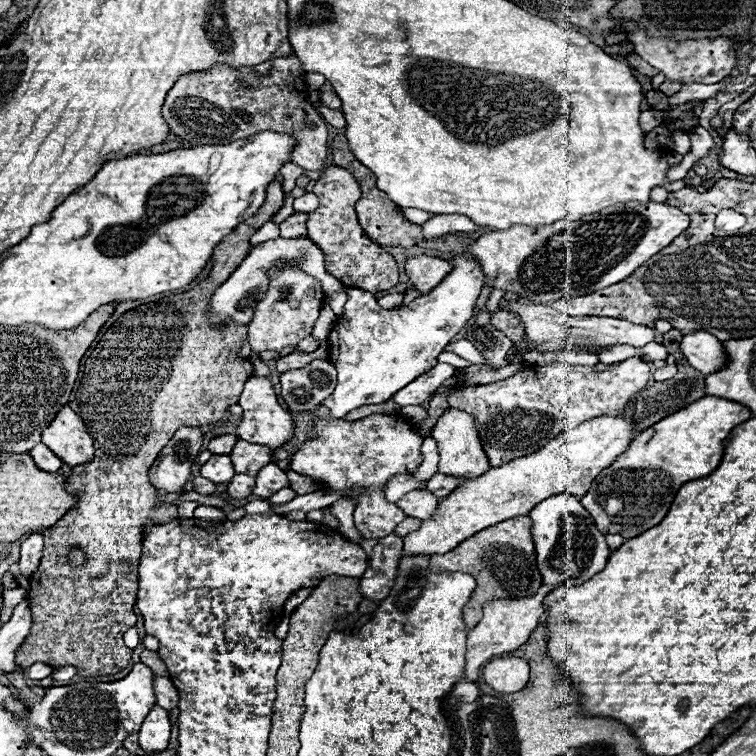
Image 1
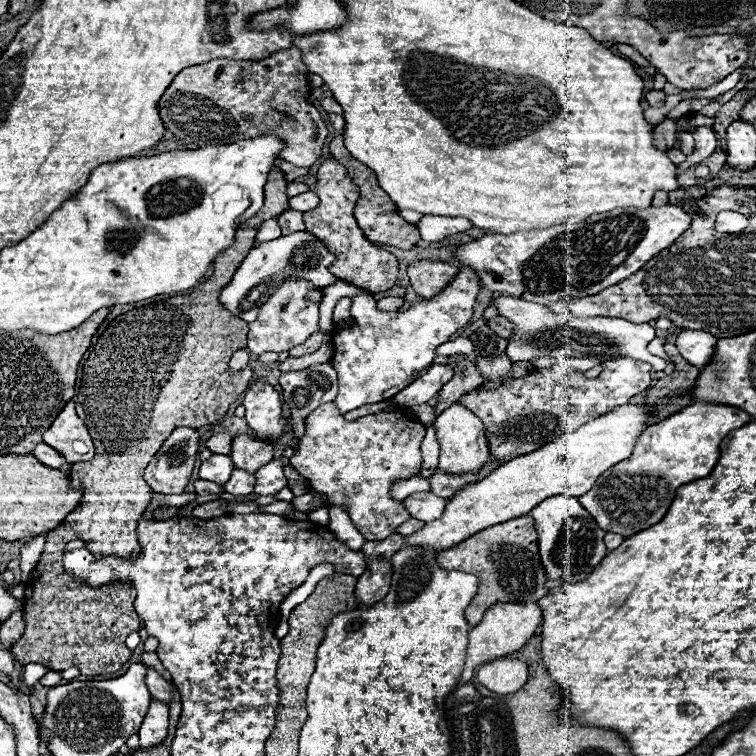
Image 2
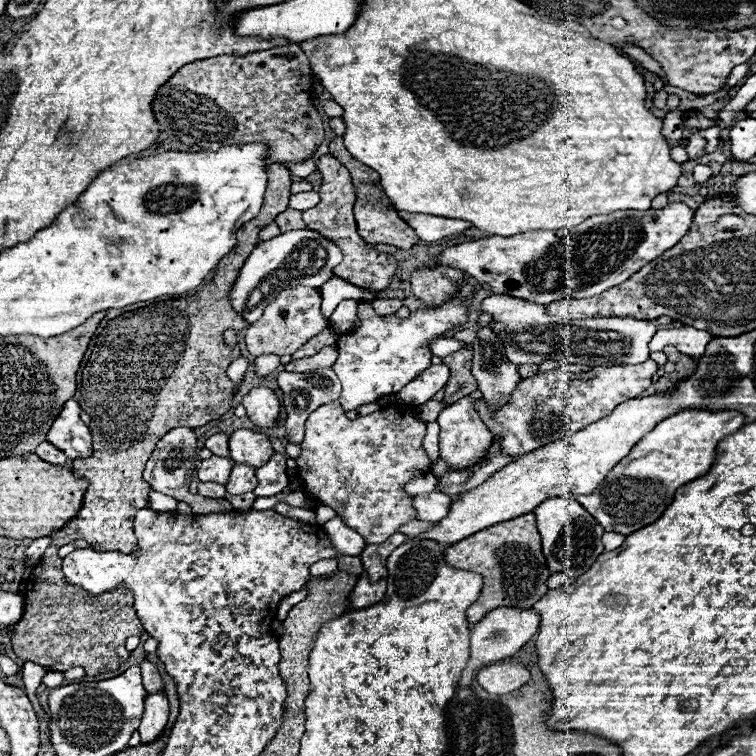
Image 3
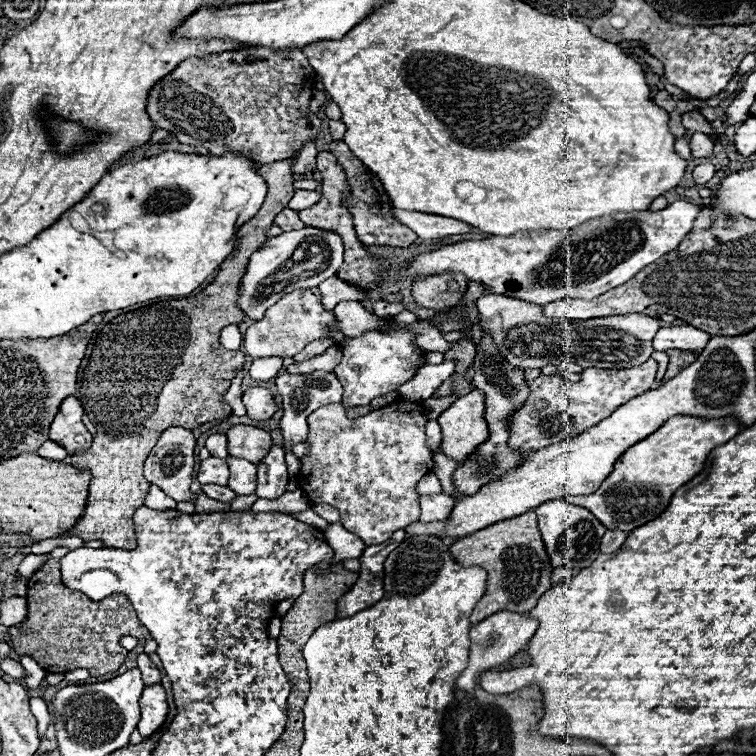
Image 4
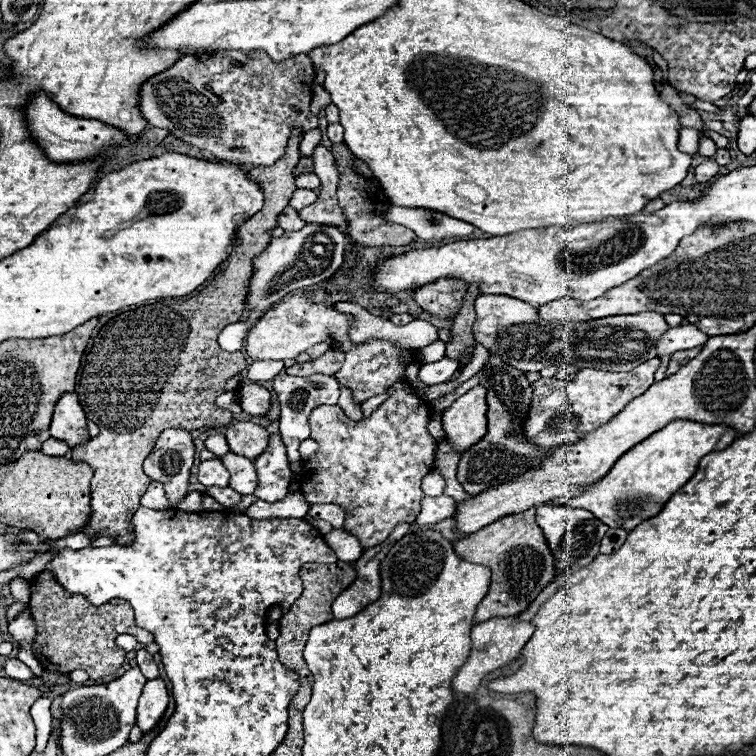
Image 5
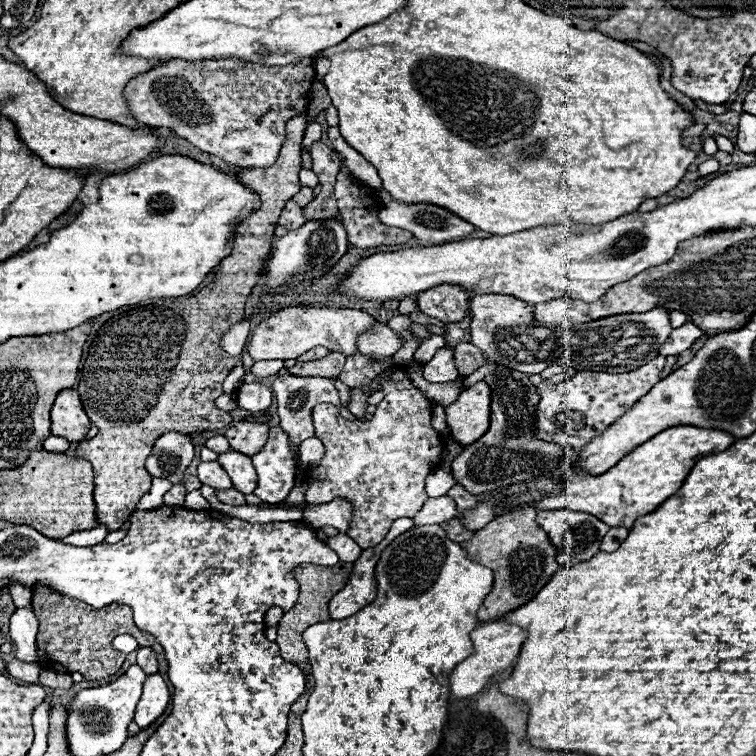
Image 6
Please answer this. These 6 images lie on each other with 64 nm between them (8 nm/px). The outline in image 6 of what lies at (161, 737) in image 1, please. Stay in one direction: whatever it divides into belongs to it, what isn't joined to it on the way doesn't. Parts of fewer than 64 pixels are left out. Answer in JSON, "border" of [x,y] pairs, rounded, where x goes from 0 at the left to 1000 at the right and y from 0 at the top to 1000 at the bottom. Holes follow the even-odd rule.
{"border":[[[196,892],[188,910],[188,923],[180,934],[177,955],[185,963],[196,963],[206,950],[214,947],[214,942],[222,934],[222,926],[225,926],[225,915],[217,897],[212,892]]]}

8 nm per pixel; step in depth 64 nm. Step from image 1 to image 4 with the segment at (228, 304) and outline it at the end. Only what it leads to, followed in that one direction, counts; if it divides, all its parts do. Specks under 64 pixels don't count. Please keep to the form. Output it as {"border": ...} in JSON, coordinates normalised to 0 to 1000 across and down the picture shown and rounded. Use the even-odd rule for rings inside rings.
{"border":[[[405,299],[399,304],[373,307],[370,312],[357,315],[349,328],[336,333],[328,347],[325,365],[317,378],[315,405],[333,423],[344,423],[352,407],[365,402],[376,389],[392,384],[394,378],[415,378],[415,368],[437,368],[452,352],[452,315],[444,307]],[[450,399],[442,410],[444,421],[450,421],[450,437],[460,447],[474,447],[487,437],[516,439],[516,429],[508,421],[489,415],[476,399]]]}

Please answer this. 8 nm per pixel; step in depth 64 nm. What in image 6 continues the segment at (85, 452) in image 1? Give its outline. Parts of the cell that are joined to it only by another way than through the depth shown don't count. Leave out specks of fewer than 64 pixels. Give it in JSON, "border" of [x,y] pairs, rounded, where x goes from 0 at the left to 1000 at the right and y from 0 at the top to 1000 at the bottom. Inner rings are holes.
{"border":[[[82,516],[69,537],[69,574],[85,577],[90,585],[108,585],[119,566],[119,556],[108,540],[101,516]]]}

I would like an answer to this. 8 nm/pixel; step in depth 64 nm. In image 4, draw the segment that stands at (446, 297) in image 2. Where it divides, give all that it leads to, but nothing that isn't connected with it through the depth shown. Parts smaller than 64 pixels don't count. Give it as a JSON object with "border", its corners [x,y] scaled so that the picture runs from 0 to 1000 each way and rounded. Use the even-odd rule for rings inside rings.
{"border":[[[484,439],[474,447],[458,447],[452,458],[452,479],[442,487],[450,508],[455,511],[452,532],[458,537],[484,537],[492,526],[526,516],[529,508],[542,503],[553,487],[561,481],[561,463],[548,458],[548,444],[542,439]]]}

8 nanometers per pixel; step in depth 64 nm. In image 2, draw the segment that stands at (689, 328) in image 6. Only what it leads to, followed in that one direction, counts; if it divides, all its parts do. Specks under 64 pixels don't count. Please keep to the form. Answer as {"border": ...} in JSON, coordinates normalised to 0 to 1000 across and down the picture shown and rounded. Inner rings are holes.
{"border":[[[899,437],[899,442],[894,442],[894,460],[913,481],[923,487],[929,487],[939,476],[944,455],[947,447],[929,437]],[[870,444],[870,447],[865,447],[865,450],[857,455],[857,463],[860,463],[861,468],[877,474],[885,479],[885,471],[881,468],[878,462],[878,444]]]}

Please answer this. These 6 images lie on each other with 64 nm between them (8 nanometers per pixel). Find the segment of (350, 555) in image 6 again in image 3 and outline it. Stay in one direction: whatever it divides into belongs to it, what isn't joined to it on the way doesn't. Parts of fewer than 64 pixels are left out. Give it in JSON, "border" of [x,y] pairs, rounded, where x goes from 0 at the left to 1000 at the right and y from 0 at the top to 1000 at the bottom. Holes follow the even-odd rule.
{"border":[[[444,683],[444,688],[431,690],[429,701],[431,701],[434,712],[439,714],[439,722],[444,725],[444,730],[450,735],[455,735],[455,733],[458,735],[463,735],[463,733],[474,735],[484,722],[484,717],[476,706],[466,704],[466,698],[460,698],[455,690],[450,690],[450,683]],[[423,741],[410,749],[410,762],[431,762],[444,754],[444,746],[447,741]]]}

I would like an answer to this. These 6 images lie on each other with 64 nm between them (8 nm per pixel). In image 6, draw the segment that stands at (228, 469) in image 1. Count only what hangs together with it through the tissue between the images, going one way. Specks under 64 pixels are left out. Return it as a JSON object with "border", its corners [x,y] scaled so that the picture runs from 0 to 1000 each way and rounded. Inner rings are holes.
{"border":[[[267,611],[262,616],[262,632],[267,640],[280,643],[283,648],[302,648],[307,646],[304,630],[296,624],[296,619],[291,619],[288,611]]]}

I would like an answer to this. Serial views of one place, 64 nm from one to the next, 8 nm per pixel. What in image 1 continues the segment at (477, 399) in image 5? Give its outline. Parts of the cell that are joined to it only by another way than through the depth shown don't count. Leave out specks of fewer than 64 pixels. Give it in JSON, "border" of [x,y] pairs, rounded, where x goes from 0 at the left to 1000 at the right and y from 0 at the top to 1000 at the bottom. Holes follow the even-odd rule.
{"border":[[[593,540],[579,553],[577,563],[571,566],[571,579],[577,582],[579,598],[582,598],[579,624],[593,627],[593,630],[614,630],[614,632],[632,632],[640,624],[646,624],[648,611],[646,611],[646,603],[638,595],[630,556],[619,545],[606,542],[606,540]]]}

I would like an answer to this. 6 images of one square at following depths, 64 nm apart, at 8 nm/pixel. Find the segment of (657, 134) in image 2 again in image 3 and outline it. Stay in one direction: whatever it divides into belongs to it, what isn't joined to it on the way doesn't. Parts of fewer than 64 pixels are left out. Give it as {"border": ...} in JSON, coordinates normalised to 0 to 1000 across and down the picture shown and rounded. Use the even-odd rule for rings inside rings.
{"border":[[[892,143],[892,146],[886,146],[886,148],[881,151],[881,156],[878,156],[876,177],[884,183],[886,193],[894,193],[894,190],[899,190],[899,188],[902,188],[902,183],[905,183],[905,169],[902,169],[902,151],[905,151],[902,146]]]}

